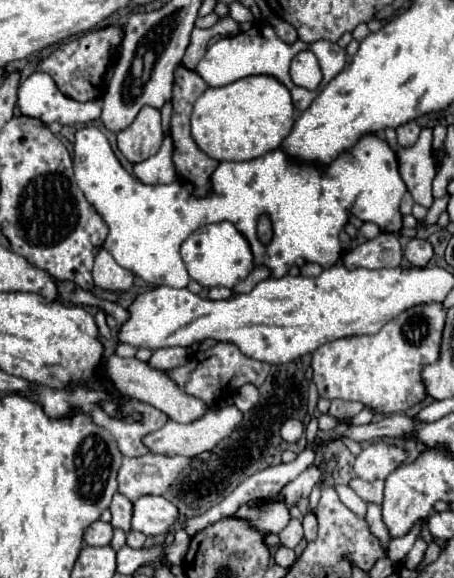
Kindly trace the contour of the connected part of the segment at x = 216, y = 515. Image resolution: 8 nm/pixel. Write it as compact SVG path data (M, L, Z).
M309 445L303 453L299 453L297 455L297 459L293 461L293 463L281 463L281 465L275 465L275 467L271 467L271 469L263 469L263 471L259 471L259 473L255 473L255 475L251 475L247 481L243 481L229 497L225 497L219 505L215 505L215 507L211 507L207 513L203 513L203 515L197 515L197 517L191 517L191 519L187 519L185 521L185 531L187 531L187 535L189 537L195 537L195 533L199 533L199 531L203 531L207 525L213 525L215 521L221 521L223 517L233 517L235 515L235 511L239 509L239 505L243 505L243 503L247 503L249 499L253 499L253 497L263 497L263 499L273 499L273 497L277 497L279 493L281 493L281 489L289 483L289 481L293 481L303 469L307 469L311 463L315 461L315 445Z

